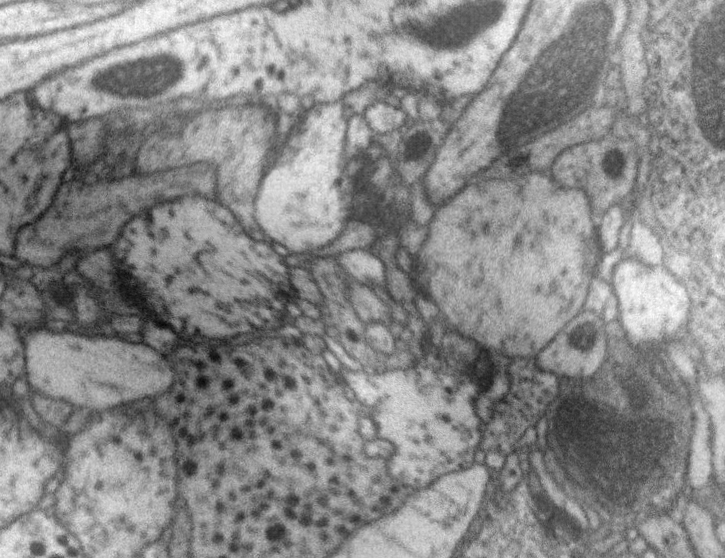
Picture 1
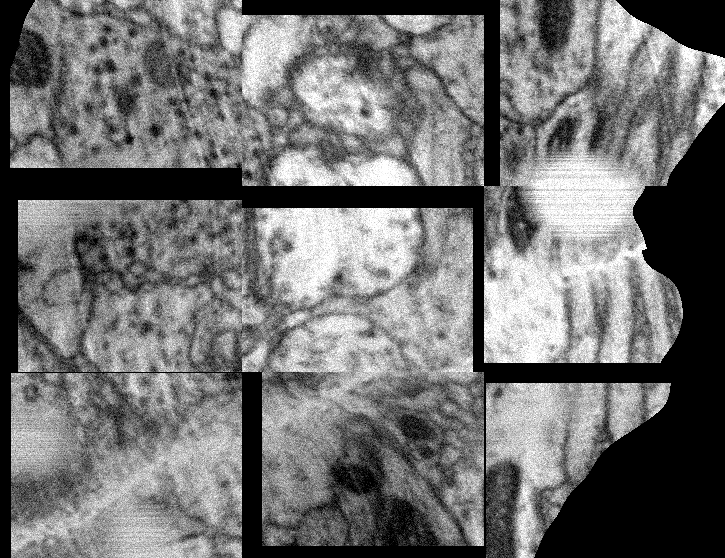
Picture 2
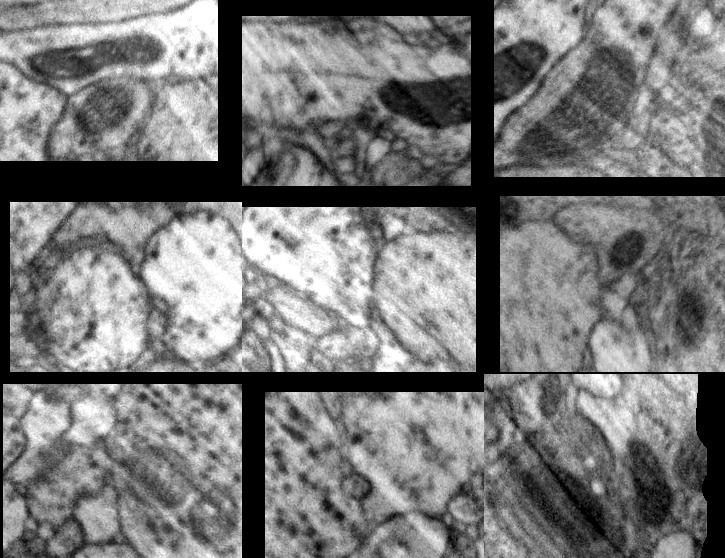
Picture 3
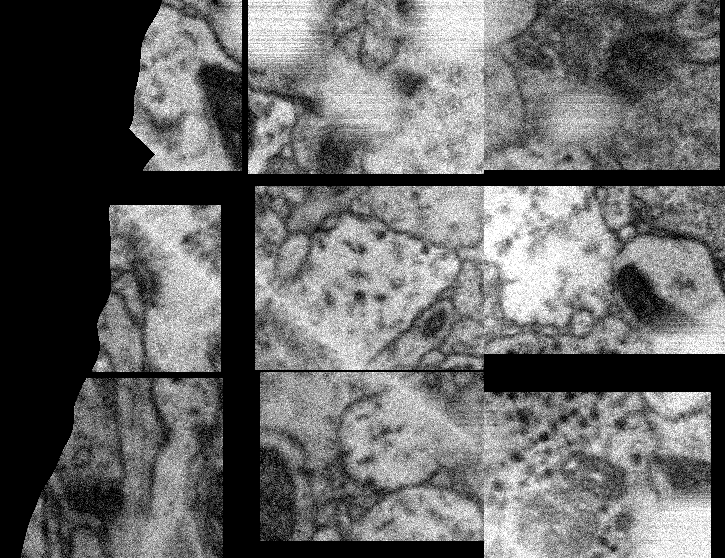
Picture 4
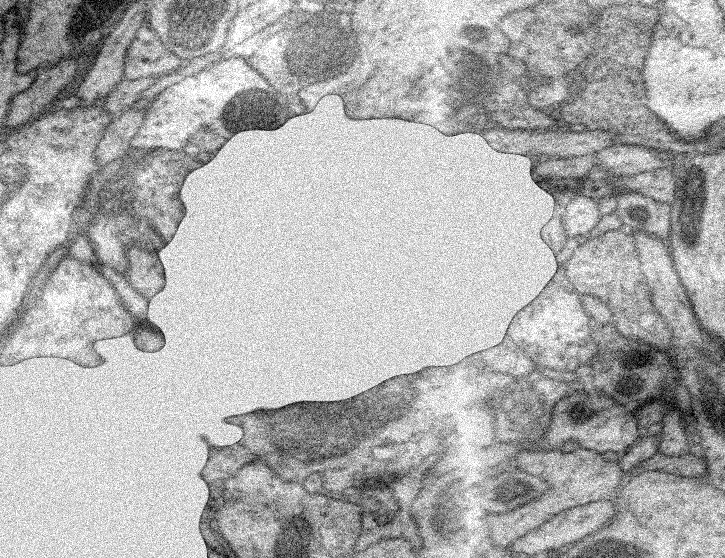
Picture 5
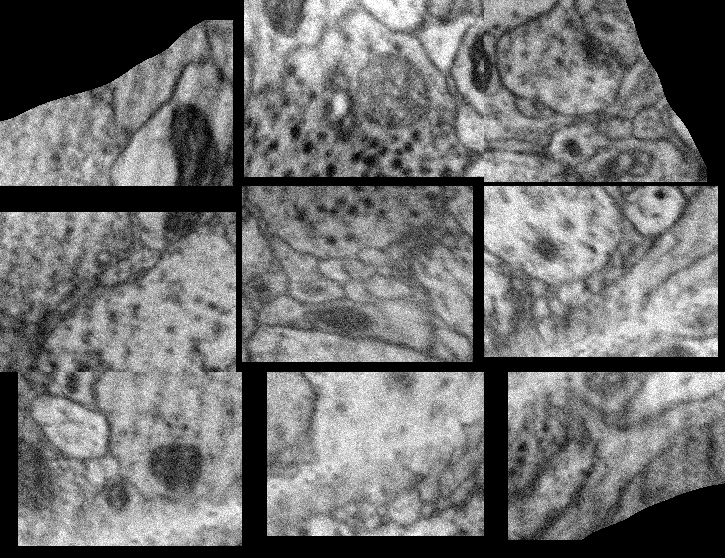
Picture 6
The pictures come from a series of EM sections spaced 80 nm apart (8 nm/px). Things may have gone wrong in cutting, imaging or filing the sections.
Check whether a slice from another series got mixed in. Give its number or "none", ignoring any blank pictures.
5

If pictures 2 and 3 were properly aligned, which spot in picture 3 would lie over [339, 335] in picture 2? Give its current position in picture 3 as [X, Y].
[258, 242]

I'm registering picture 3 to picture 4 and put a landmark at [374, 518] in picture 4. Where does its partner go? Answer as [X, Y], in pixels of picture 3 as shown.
[126, 266]

